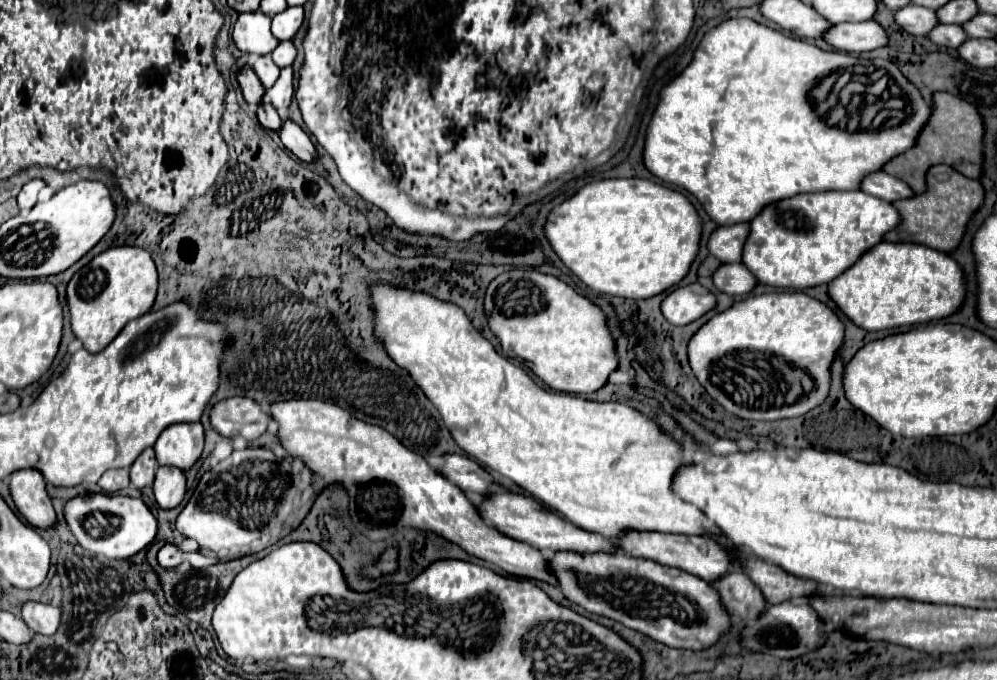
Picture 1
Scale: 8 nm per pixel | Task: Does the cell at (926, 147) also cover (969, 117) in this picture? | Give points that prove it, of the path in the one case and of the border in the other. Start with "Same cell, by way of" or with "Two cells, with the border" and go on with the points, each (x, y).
Same cell, by way of (950, 129)

